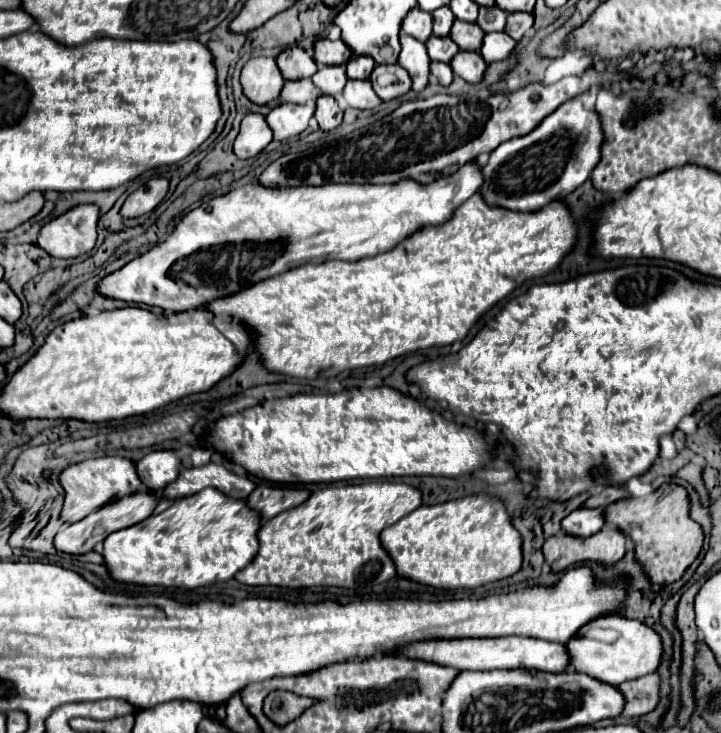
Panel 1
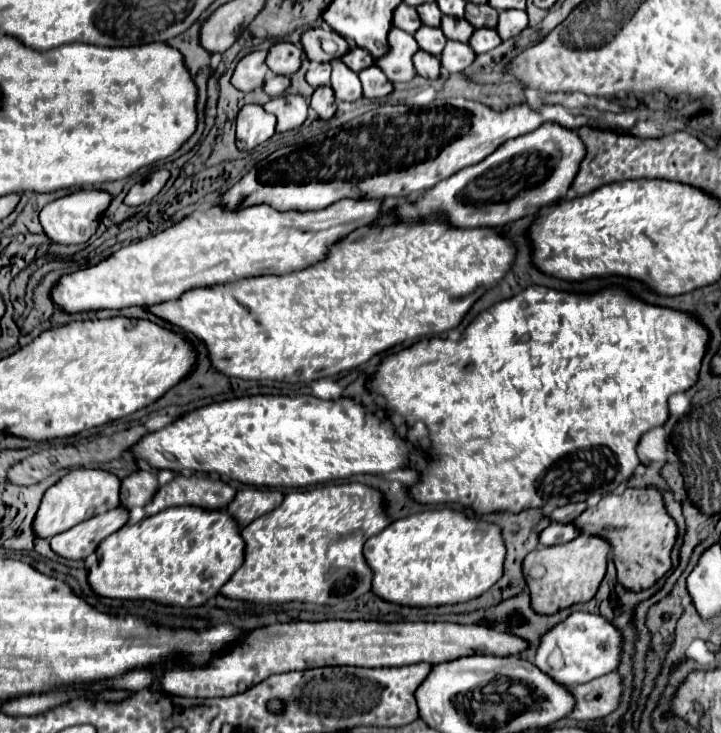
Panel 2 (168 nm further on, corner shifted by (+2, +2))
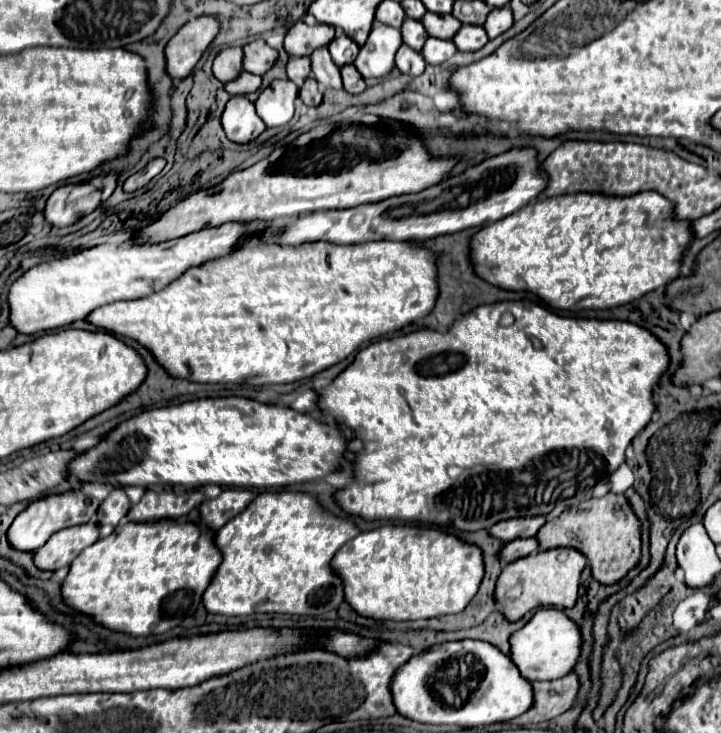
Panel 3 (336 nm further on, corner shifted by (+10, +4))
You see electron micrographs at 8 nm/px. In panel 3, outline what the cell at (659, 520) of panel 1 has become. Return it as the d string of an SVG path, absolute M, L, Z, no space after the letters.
M606 493L604 497L590 499L590 503L564 511L560 517L544 523L536 533L536 539L540 551L556 547L572 547L580 551L598 583L616 583L634 569L640 559L640 521L632 513L626 497L614 493Z

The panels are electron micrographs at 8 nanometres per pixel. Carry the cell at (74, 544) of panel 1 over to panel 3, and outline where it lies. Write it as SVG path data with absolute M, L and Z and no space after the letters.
M94 521L80 527L58 531L56 535L52 535L52 539L48 539L44 547L40 547L34 553L34 565L42 571L56 571L68 567L82 549L86 549L96 541L98 541L98 525Z

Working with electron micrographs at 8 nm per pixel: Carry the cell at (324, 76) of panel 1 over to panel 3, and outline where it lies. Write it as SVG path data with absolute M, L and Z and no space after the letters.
M290 57L286 63L286 75L300 87L310 75L310 57Z

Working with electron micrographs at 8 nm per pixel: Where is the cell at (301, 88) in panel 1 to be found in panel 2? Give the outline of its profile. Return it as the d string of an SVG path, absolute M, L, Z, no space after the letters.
M268 73L268 81L266 81L266 85L264 85L264 91L266 91L270 97L282 95L288 87L290 87L290 79L288 79L288 77L280 77L280 75Z

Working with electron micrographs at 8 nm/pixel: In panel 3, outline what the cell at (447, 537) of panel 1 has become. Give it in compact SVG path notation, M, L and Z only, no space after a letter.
M384 525L368 533L360 533L336 551L330 565L334 573L342 579L346 603L358 615L378 621L418 621L460 613L476 595L478 585L484 577L484 563L478 547L470 547L454 535L448 535L438 529L410 525Z

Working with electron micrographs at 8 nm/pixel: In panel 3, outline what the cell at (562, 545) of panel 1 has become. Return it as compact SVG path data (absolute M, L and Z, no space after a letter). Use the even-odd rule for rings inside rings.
M550 549L550 551L538 551L536 555L522 557L514 563L508 563L494 589L494 599L496 603L504 603L502 613L508 621L518 621L522 619L528 611L540 609L540 607L554 607L554 609L570 609L576 603L578 597L578 585L580 585L580 573L586 567L586 559L582 553L574 549ZM514 585L522 587L522 593L516 601L506 599L506 591Z

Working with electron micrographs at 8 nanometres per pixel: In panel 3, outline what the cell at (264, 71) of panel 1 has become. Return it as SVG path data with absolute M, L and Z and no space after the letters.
M226 47L222 49L214 63L212 63L212 73L218 81L228 83L232 79L236 79L236 75L240 75L242 71L242 47Z

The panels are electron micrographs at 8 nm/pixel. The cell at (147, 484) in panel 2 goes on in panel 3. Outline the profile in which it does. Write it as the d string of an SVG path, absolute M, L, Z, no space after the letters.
M114 487L108 499L104 499L98 509L99 538L107 537L108 533L126 517L128 509L130 509L130 499L124 495L124 489Z

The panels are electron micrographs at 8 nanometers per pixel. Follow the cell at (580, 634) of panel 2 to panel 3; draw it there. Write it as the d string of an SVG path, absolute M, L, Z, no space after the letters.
M540 609L532 615L532 619L510 637L510 657L520 669L522 677L532 681L558 679L572 671L578 655L580 655L580 631L574 621L570 621L558 609Z

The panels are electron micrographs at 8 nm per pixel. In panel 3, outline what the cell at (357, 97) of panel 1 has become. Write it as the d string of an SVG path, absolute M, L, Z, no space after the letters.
M318 47L310 55L310 61L312 61L312 75L318 81L320 89L324 89L324 87L340 89L342 87L340 69L334 65L334 61L332 61L332 57L328 53L328 47Z

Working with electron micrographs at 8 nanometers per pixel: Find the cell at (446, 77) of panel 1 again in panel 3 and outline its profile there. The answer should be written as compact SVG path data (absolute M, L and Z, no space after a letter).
M402 45L402 47L396 51L396 67L398 67L402 73L406 73L406 75L410 75L410 77L422 75L424 65L426 65L426 63L424 63L422 53L410 49L408 45Z

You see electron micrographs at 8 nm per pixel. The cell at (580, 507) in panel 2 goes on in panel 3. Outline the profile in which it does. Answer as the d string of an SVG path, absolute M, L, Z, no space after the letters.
M526 517L526 519L510 519L500 521L492 529L488 529L488 535L494 539L500 539L502 543L514 541L514 539L526 539L534 537L536 531L544 525L544 517Z

